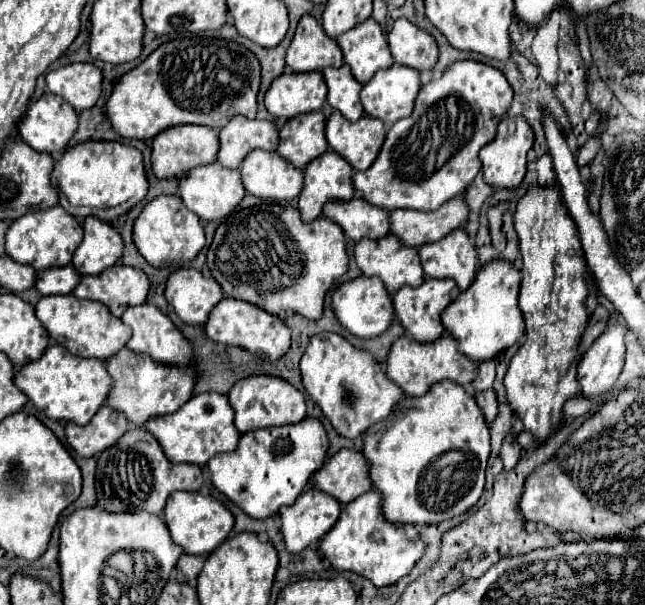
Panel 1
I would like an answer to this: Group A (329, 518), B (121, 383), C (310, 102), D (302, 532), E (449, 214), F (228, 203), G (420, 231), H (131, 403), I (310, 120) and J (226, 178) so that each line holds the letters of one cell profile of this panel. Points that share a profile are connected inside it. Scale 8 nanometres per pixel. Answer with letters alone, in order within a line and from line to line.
A D
B H
C
E G
F J
I

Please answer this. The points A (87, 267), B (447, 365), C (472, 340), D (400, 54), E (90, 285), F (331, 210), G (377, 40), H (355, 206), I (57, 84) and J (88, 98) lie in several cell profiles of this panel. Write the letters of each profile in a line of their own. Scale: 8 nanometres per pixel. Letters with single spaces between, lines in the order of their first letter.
A
B
C
D
E
F H
G
I J

